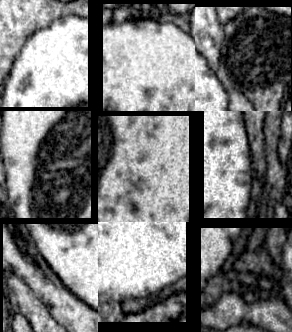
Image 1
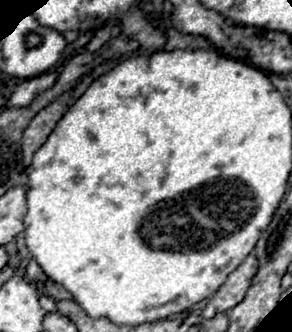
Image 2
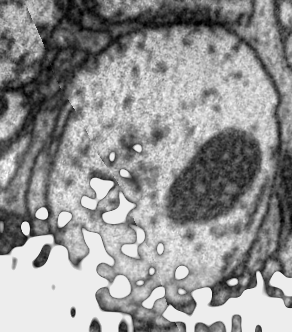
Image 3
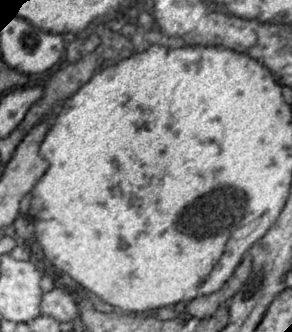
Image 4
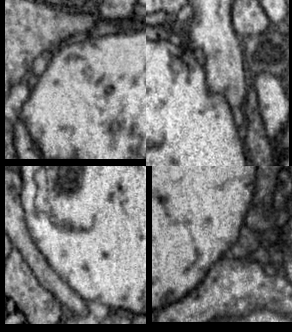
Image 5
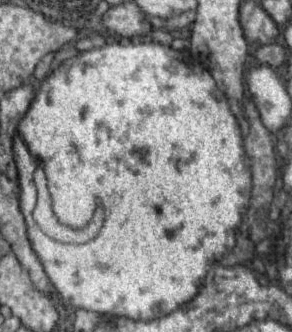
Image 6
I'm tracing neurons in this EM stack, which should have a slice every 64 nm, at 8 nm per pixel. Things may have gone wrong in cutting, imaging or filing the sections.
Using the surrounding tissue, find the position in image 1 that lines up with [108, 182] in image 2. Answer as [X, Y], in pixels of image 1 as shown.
[153, 132]

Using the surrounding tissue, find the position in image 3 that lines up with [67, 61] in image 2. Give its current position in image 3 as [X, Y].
[35, 113]

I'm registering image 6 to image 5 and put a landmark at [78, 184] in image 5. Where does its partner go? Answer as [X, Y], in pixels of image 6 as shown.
[74, 192]

